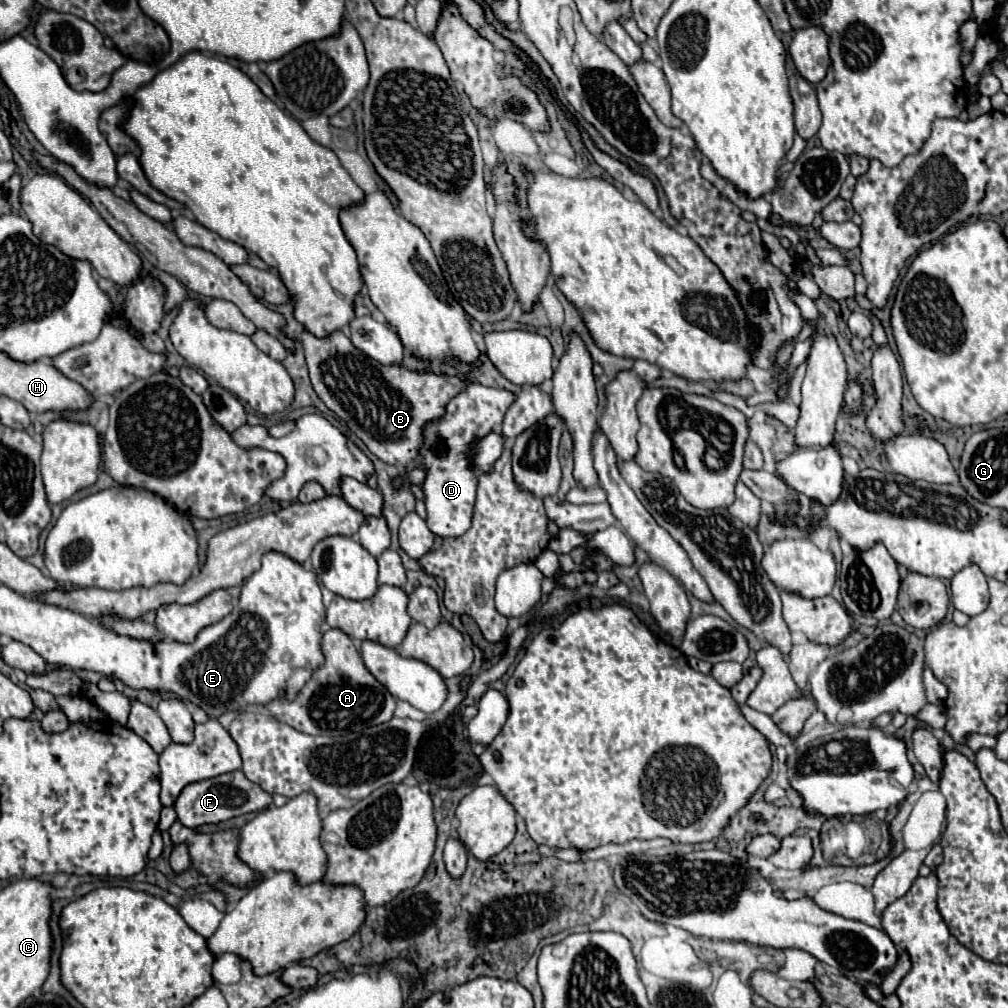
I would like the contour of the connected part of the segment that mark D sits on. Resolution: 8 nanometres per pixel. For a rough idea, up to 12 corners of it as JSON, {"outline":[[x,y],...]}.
{"outline":[[467,383],[423,425],[419,469],[435,535],[469,529],[473,447],[517,395]]}

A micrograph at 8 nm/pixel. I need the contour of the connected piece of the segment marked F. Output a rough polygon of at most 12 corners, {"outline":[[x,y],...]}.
{"outline":[[243,771],[189,783],[175,811],[185,827],[217,825],[273,801]]}

